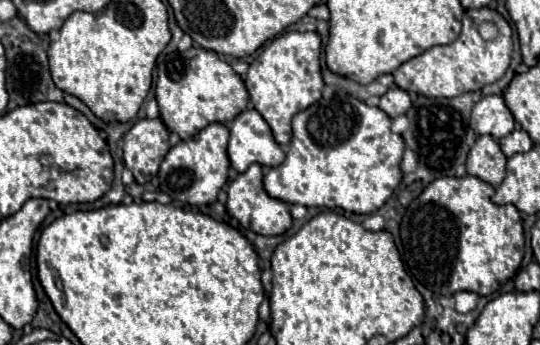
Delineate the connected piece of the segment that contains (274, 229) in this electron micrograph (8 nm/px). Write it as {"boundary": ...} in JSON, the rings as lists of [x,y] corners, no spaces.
{"boundary":[[[250,165],[244,173],[240,173],[230,185],[228,185],[228,201],[226,211],[230,217],[234,217],[244,229],[252,229],[258,235],[282,235],[290,229],[292,217],[290,207],[284,201],[272,199],[264,187],[262,187],[262,167]]]}

